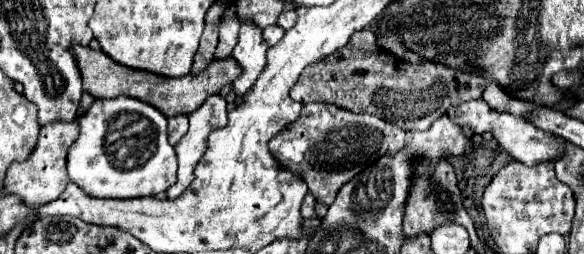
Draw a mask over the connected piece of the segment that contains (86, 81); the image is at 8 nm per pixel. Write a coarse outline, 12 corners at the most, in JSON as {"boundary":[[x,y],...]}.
{"boundary":[[104,52],[72,54],[84,92],[138,98],[164,116],[192,114],[240,74],[234,58],[200,76],[164,78]]}

